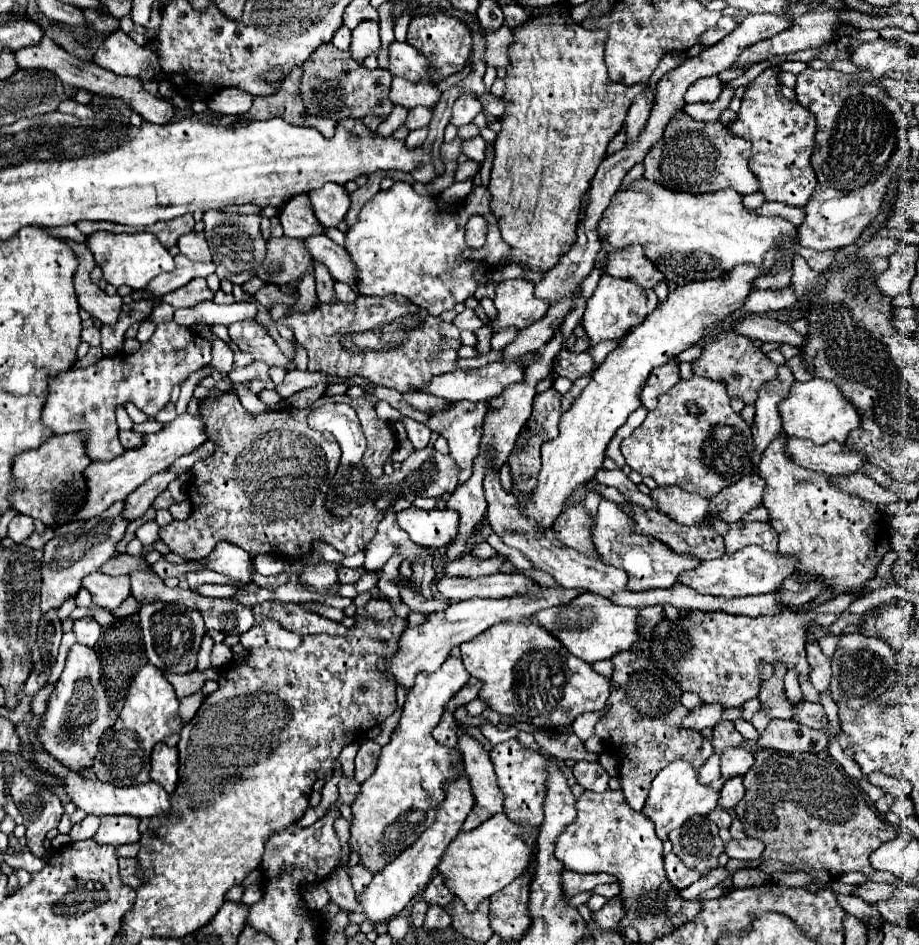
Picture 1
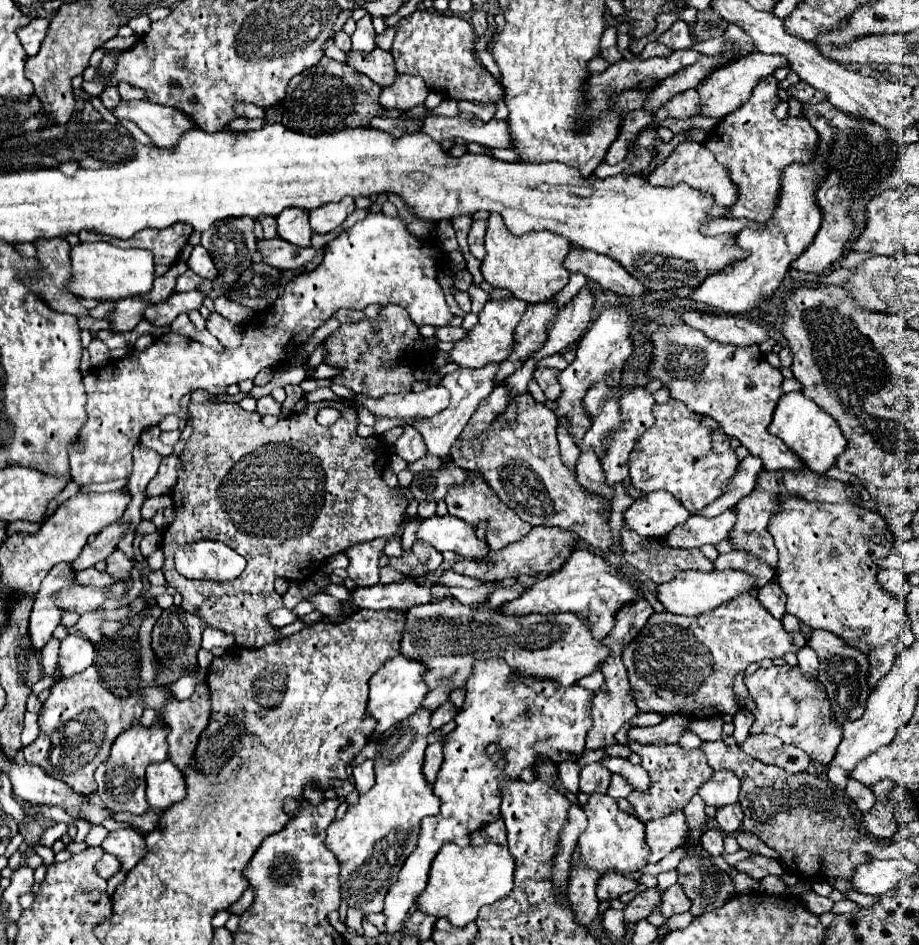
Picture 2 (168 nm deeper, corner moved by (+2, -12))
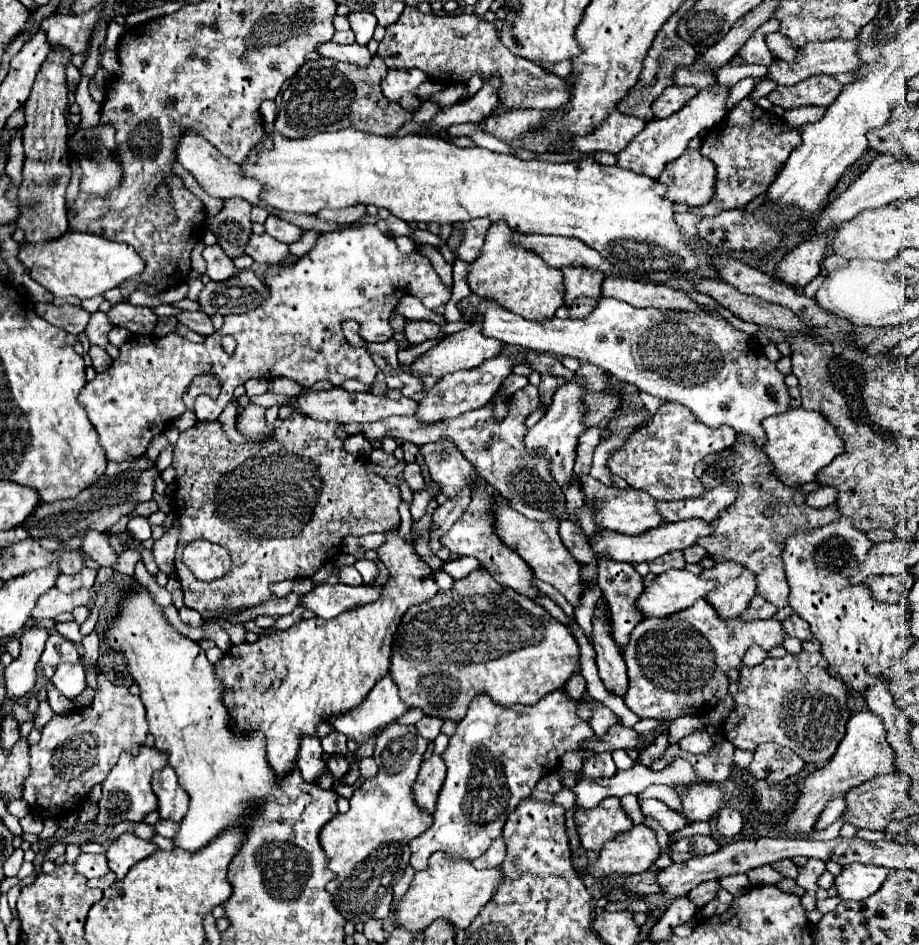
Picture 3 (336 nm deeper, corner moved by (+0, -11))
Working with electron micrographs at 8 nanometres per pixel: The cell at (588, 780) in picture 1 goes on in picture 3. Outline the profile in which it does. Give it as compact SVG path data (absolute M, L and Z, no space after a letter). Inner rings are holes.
M611 752L595 754L595 756L587 758L587 762L583 764L583 774L591 776L591 778L609 778L615 772L617 772L617 768L611 758Z

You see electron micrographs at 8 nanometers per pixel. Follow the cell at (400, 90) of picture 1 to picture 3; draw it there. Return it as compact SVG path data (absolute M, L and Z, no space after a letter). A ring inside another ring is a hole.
M389 70L389 74L381 82L381 90L385 98L397 102L407 92L415 94L419 84L425 80L427 78L425 74L421 74L421 70Z

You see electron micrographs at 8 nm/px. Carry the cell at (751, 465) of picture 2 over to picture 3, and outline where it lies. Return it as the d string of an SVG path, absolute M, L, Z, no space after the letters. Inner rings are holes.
M719 484L717 488L709 490L705 498L685 498L681 502L659 502L657 510L661 510L661 518L665 522L679 522L689 518L701 518L711 522L717 518L721 510L731 506L735 498L735 490L729 484Z

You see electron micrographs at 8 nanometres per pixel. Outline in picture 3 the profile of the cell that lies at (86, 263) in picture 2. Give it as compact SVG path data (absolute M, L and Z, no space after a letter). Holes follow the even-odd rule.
M65 232L65 236L55 238L53 242L25 242L21 244L17 258L35 282L39 282L53 296L61 298L93 298L97 294L105 294L107 290L119 286L123 280L141 274L145 268L143 260L131 246L105 240L89 232Z

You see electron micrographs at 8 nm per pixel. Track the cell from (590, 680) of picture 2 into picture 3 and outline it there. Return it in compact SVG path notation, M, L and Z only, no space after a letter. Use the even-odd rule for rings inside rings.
M571 676L569 682L563 686L563 692L571 700L581 700L583 694L585 694L585 680L583 680L583 676Z

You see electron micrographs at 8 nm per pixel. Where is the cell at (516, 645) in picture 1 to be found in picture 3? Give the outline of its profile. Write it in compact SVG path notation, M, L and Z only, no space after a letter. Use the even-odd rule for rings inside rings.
M561 690L547 694L535 706L513 706L509 710L501 710L501 706L489 702L487 696L477 696L469 704L469 710L457 726L455 736L449 740L447 750L441 754L447 766L447 778L439 792L431 828L425 834L411 840L411 866L415 870L425 870L429 856L437 850L445 852L445 856L451 860L479 858L491 846L491 842L501 836L505 818L509 818L507 814L511 814L521 800L531 796L541 776L549 774L543 770L553 770L559 764L561 754L569 750L579 750L579 744L583 740L593 738L591 726L577 716L577 704L579 700L567 700L567 696L561 694Z

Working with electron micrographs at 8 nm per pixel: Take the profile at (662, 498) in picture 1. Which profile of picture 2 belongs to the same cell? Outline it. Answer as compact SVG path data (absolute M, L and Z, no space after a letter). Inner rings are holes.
M663 491L645 493L623 515L625 523L643 537L665 537L689 517L683 503Z

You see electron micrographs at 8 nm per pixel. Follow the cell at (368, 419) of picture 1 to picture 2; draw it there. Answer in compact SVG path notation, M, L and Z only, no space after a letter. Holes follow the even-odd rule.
M339 401L309 403L305 413L279 419L273 427L265 427L257 413L241 409L239 403L189 403L189 411L193 415L193 435L181 453L185 467L181 469L173 489L175 521L163 533L163 575L167 583L183 595L181 607L185 611L195 613L211 627L233 635L239 647L251 649L277 643L283 639L283 635L277 627L269 625L267 619L271 611L283 607L273 589L273 581L277 577L311 579L315 571L323 567L325 559L345 553L355 543L391 537L397 531L408 499L399 489L389 487L381 477L389 465L391 447L379 435L359 437L357 413ZM321 407L335 407L341 411L341 417L333 425L321 427L315 421ZM201 539L223 541L239 555L245 555L245 571L237 579L222 583L181 577L173 565L175 549Z

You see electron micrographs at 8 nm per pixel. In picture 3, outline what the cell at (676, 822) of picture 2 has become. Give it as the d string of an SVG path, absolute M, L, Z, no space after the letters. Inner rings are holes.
M633 826L629 834L605 842L605 850L599 852L595 862L589 862L587 872L595 878L611 874L639 874L651 868L659 856L659 844L655 832L647 826Z

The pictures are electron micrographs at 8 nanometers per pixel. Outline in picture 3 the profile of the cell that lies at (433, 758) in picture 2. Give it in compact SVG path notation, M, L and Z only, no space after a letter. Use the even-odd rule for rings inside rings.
M433 754L429 760L421 764L419 776L413 782L413 800L417 806L421 806L427 814L435 812L435 802L439 796L439 790L445 780L445 764L441 762L441 756Z

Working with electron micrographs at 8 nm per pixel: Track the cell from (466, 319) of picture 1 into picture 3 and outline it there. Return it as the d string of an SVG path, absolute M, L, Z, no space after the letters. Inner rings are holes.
M407 320L403 334L411 344L421 344L431 338L443 338L439 324L429 320Z

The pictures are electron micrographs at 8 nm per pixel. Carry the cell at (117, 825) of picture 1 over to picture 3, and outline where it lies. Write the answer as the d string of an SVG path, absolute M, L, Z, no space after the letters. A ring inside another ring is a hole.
M121 834L107 848L107 864L115 872L117 880L123 880L133 864L151 856L157 850L153 842L145 842L133 834Z

